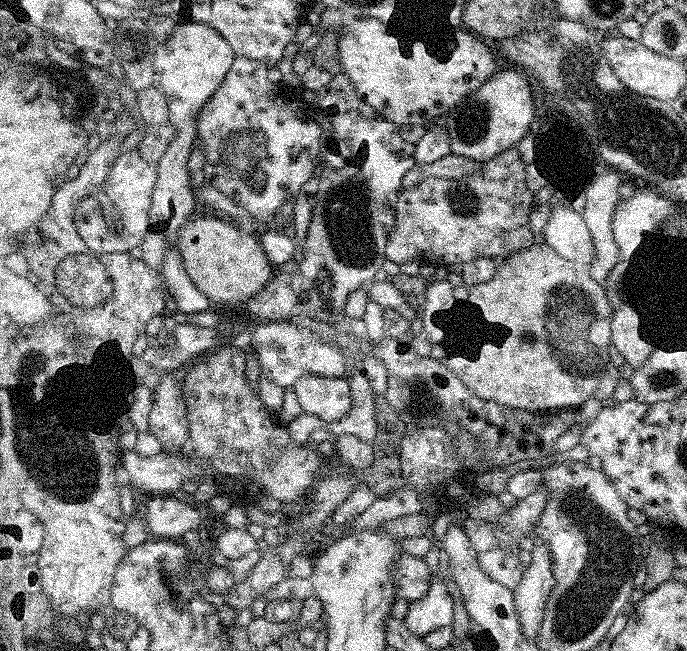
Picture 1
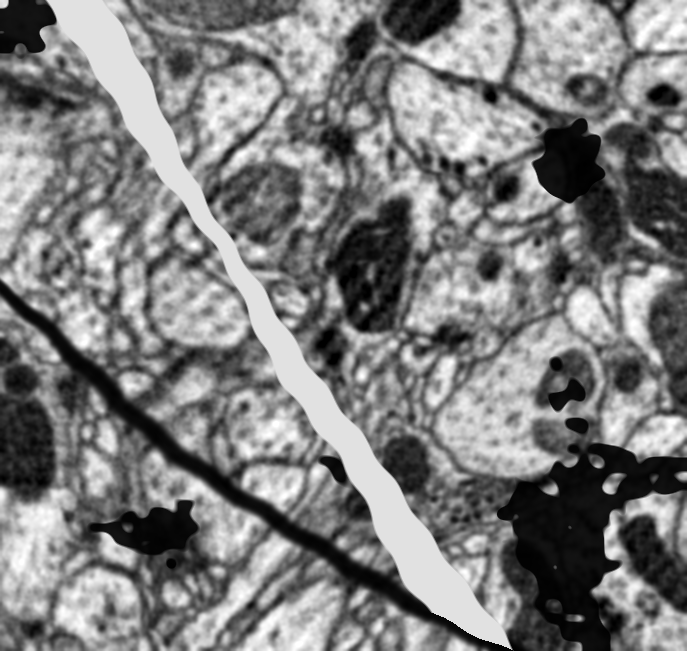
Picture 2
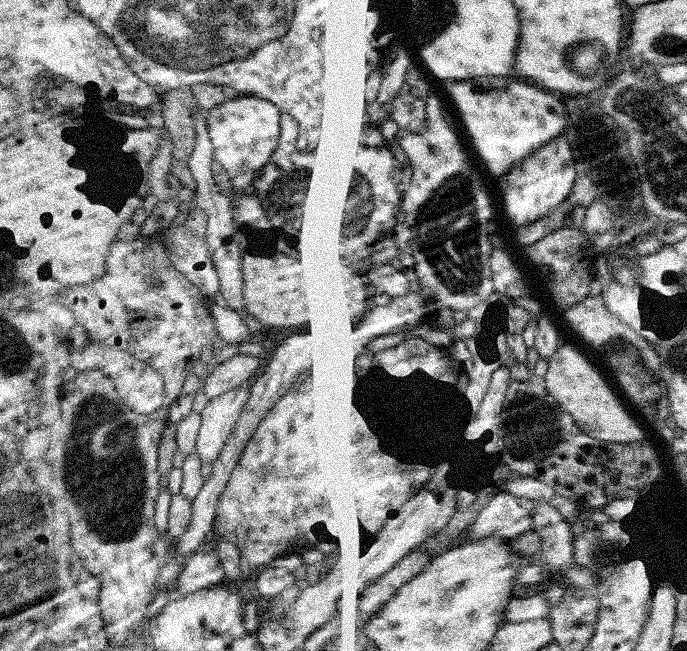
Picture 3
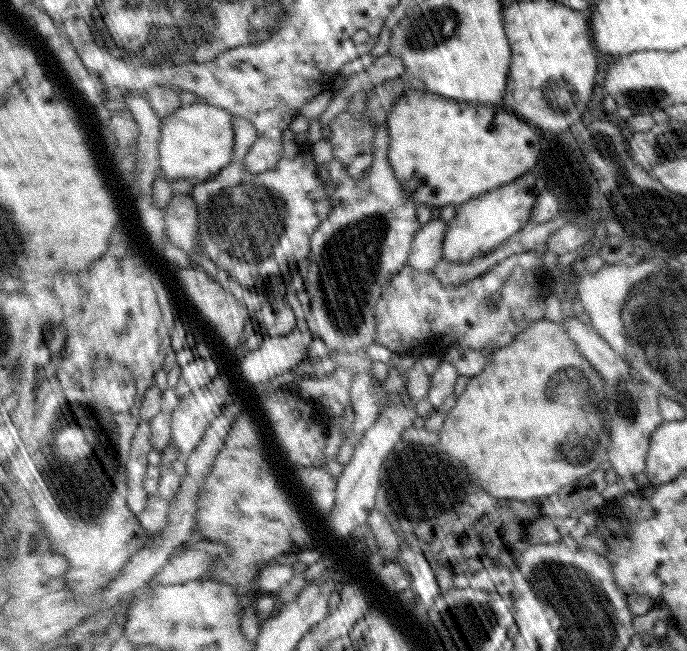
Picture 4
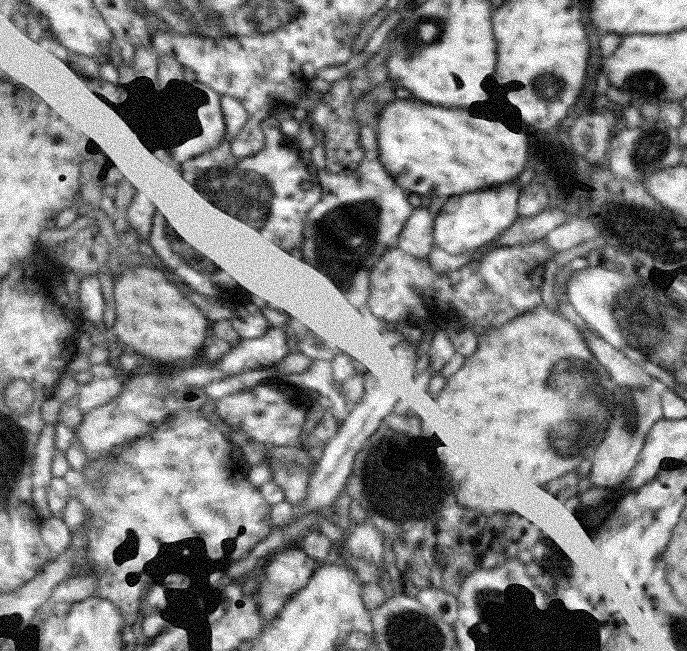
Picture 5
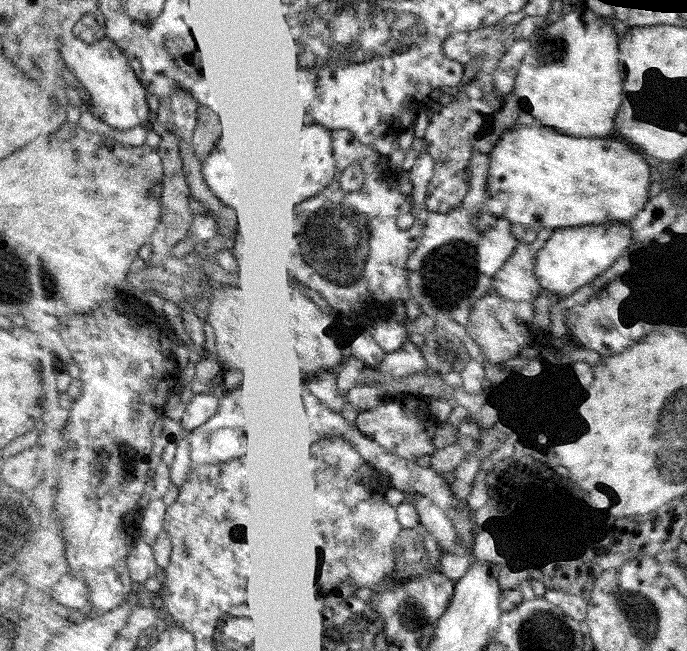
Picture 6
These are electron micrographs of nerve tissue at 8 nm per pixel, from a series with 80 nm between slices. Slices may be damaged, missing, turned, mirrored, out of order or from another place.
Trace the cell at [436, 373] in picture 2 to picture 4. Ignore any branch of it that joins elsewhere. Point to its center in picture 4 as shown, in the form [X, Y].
[443, 383]

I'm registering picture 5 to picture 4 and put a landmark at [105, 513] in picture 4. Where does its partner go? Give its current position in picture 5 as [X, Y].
[15, 519]

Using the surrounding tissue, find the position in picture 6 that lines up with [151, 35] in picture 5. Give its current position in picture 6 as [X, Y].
[186, 91]

